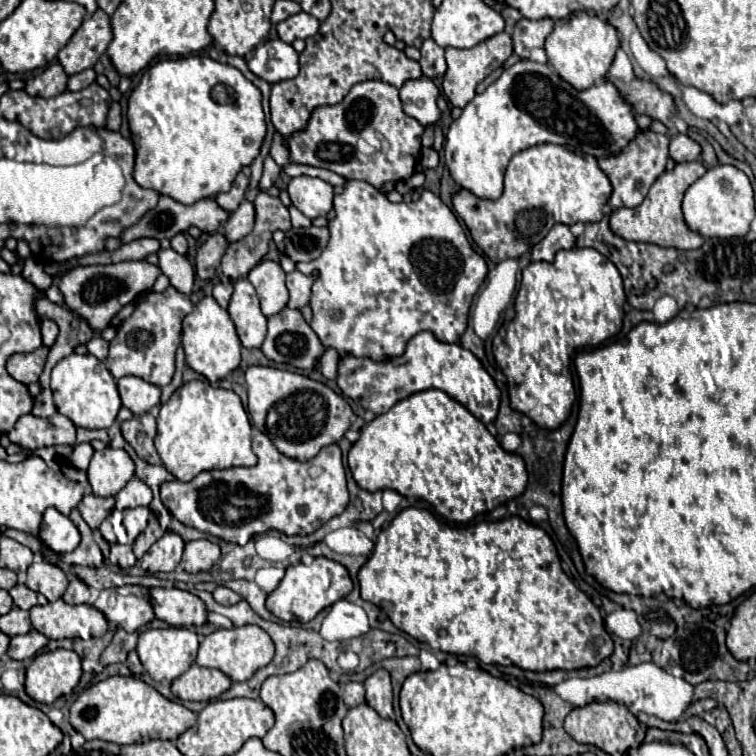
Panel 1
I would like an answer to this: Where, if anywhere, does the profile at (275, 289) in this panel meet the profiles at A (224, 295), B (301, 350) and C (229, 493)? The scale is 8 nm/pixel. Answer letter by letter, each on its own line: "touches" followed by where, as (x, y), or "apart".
A: apart
B: touches (277, 313)
C: apart

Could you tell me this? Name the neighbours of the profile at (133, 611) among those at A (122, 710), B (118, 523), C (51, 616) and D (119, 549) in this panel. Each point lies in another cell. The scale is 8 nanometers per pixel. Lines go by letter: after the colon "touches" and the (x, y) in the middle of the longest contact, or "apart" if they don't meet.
A: apart
B: apart
C: touches (101, 612)
D: apart

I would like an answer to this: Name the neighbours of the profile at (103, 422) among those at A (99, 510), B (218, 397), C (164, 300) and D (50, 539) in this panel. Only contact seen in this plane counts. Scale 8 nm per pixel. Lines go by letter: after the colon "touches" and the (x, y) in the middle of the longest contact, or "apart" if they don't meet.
A: apart
B: apart
C: touches (109, 372)
D: apart

